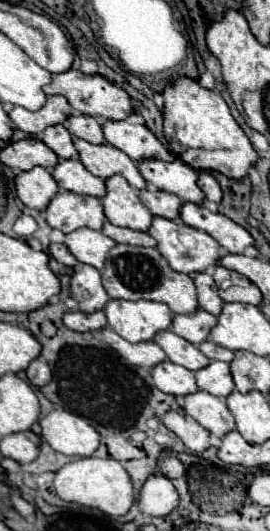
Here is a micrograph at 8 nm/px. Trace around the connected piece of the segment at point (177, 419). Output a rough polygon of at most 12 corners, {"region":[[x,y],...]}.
{"region":[[169,410],[161,422],[193,454],[209,448],[209,432],[191,416]]}

